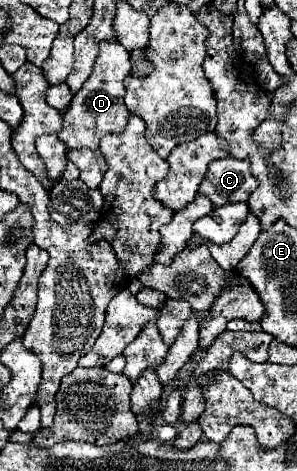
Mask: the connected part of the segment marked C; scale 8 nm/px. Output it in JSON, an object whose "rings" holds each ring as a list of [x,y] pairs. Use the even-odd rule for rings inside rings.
{"rings":[[[225,157],[209,165],[209,171],[199,187],[199,193],[209,197],[215,207],[247,201],[257,189],[257,179],[253,179],[249,161]]]}

